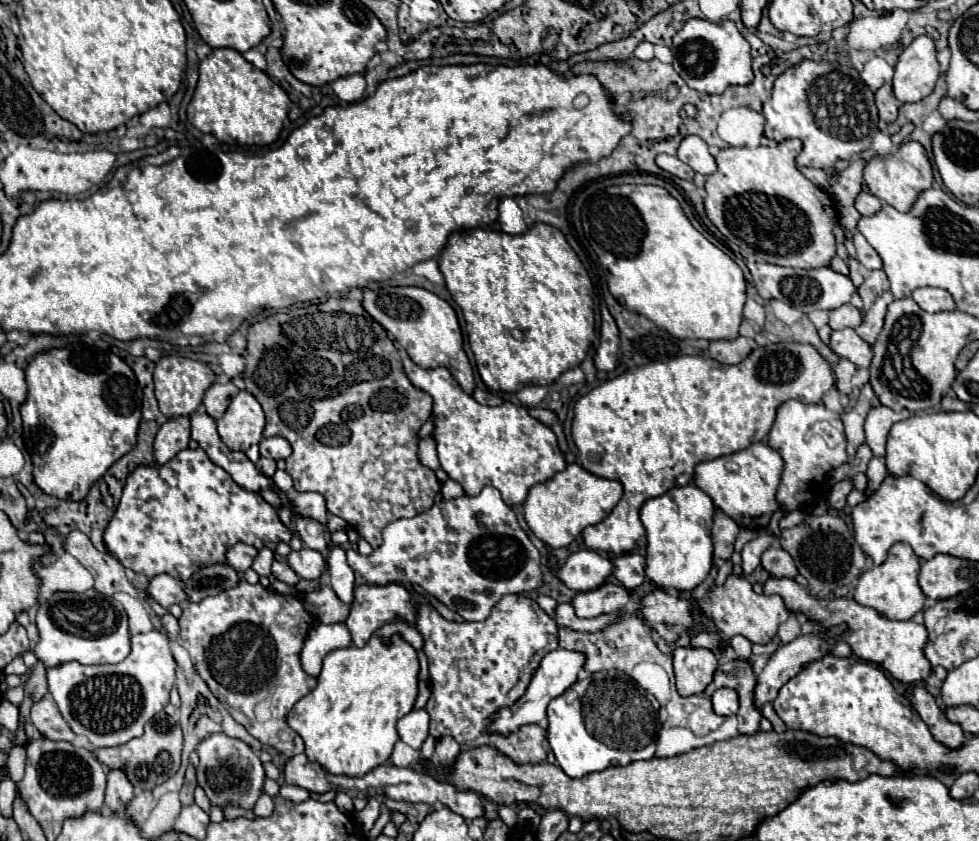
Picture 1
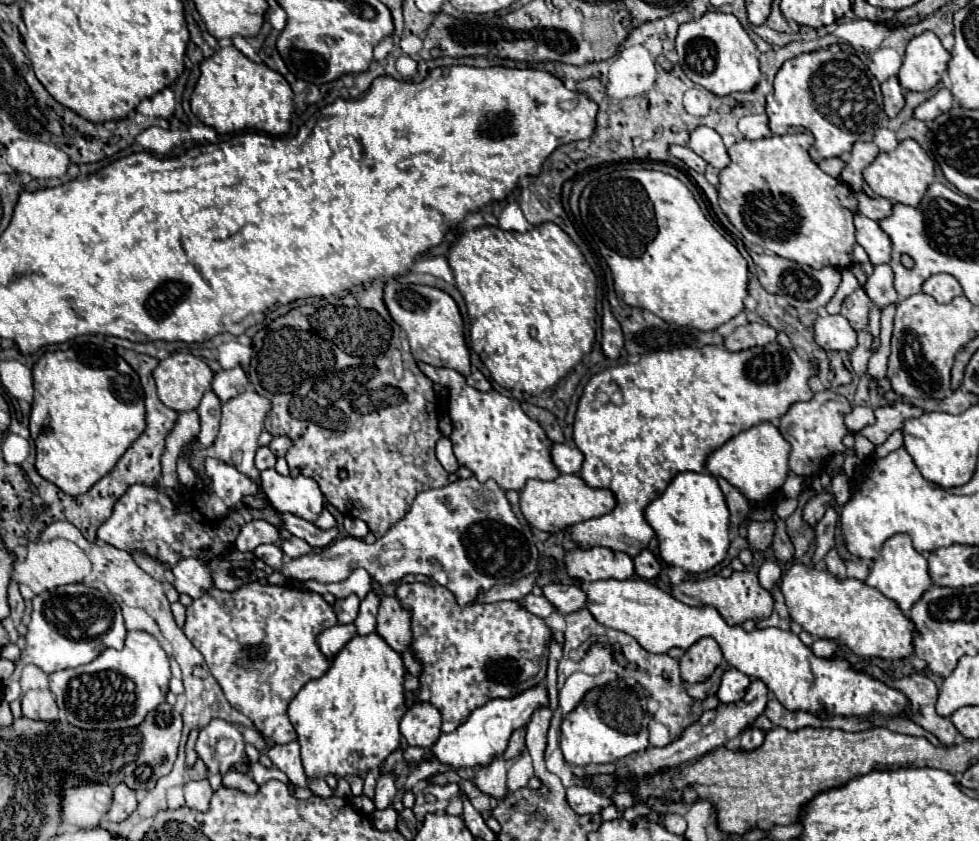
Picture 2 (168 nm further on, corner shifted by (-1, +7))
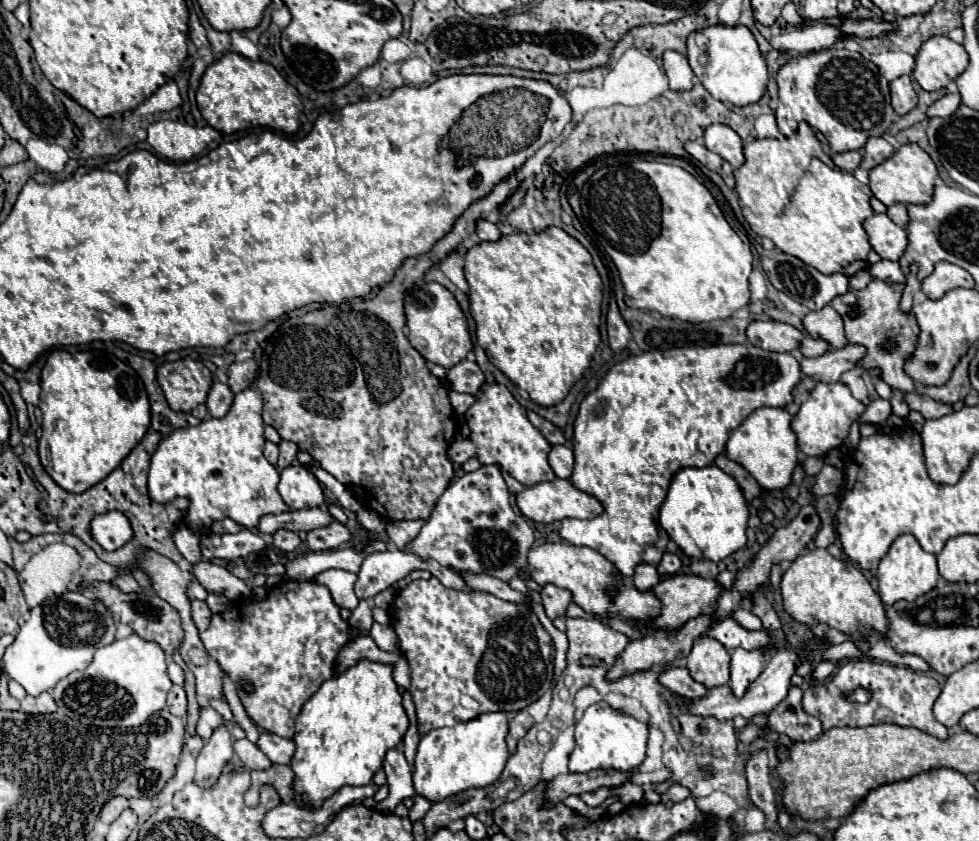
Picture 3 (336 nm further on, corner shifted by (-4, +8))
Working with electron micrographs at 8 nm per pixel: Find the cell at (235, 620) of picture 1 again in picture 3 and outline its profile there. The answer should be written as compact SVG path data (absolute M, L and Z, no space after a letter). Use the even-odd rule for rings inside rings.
M282 582L270 590L262 600L234 600L222 614L212 614L210 626L200 632L206 652L220 664L222 672L230 676L236 684L236 692L244 704L250 720L262 730L276 734L280 738L294 736L294 720L300 714L302 704L318 686L332 678L334 660L338 650L350 640L350 626L340 616L340 608L334 604L326 586L316 582ZM250 684L252 690L246 692L244 686Z

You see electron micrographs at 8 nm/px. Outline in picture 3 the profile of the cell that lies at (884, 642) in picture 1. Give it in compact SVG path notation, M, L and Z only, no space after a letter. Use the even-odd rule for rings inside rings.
M816 548L804 556L798 556L784 572L780 592L784 600L784 610L800 624L828 624L848 636L858 636L866 640L876 640L878 634L884 636L888 632L886 608L878 592L872 590L870 582L856 566L830 556L826 550Z

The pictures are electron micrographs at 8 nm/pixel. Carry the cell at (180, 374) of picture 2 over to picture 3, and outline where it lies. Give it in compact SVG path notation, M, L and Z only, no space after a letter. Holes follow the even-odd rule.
M166 362L158 368L156 380L172 410L190 412L206 402L212 386L212 372L202 362Z

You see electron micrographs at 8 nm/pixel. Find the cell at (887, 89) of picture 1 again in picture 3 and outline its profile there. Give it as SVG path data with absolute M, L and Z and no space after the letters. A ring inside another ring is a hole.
M900 76L894 82L890 82L890 96L892 96L892 108L900 116L910 112L918 102L918 96L912 88L912 78L910 76Z

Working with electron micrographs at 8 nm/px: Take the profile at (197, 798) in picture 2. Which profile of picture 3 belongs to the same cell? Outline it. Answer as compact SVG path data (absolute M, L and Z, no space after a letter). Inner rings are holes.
M224 726L212 734L212 738L204 744L202 752L196 758L196 774L194 782L202 788L214 788L222 768L230 762L232 750L232 736L230 728Z

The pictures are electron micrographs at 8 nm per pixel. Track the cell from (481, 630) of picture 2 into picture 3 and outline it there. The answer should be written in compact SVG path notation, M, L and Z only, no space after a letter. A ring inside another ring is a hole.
M434 576L410 582L400 590L394 604L394 630L398 628L400 650L410 664L410 694L416 704L420 734L472 720L482 712L524 710L550 690L554 678L554 644L530 608L504 602L486 592L456 592L442 586ZM466 696L476 702L462 702Z

